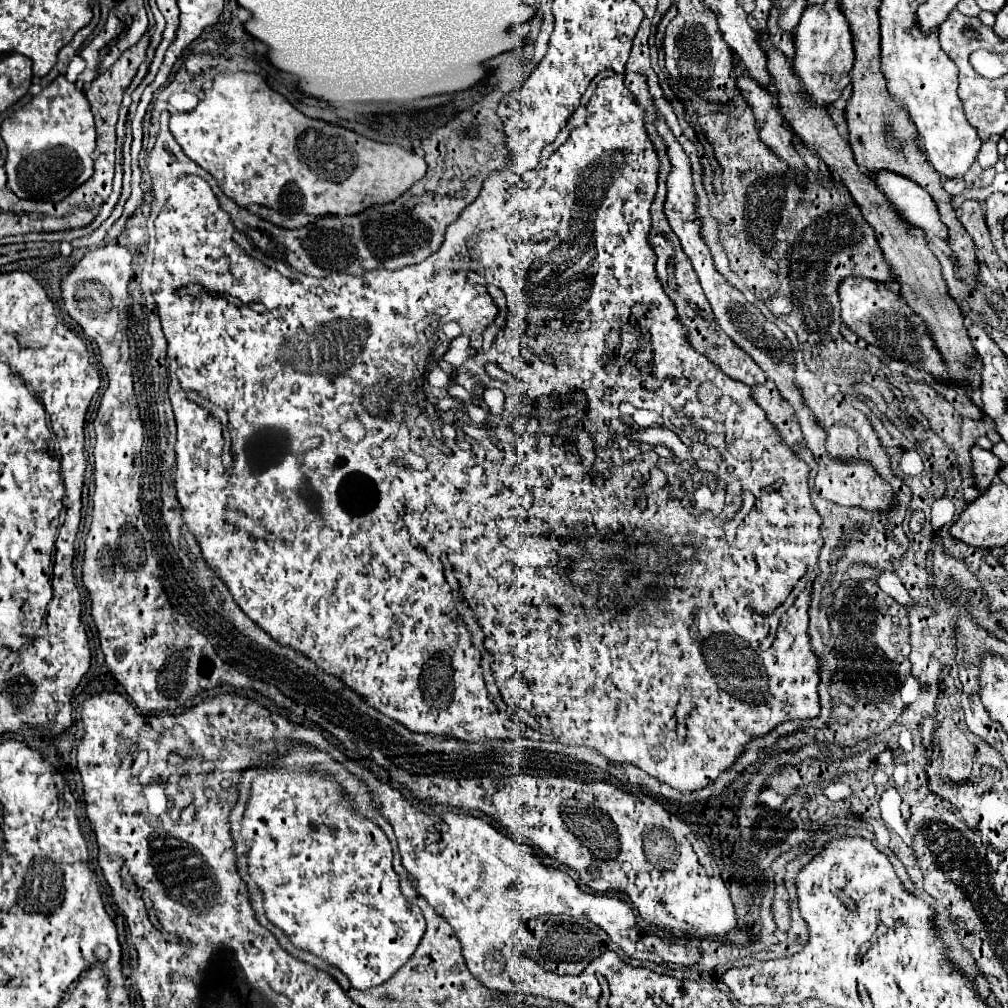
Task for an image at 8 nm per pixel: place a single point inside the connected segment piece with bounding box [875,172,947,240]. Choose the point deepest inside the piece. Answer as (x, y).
(916, 206)

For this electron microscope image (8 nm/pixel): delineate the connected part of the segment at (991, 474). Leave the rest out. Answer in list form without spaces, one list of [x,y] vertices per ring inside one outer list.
[[[979,446],[971,448],[971,458],[973,458],[973,466],[975,466],[977,488],[983,492],[983,490],[987,490],[993,484],[999,468],[1003,464],[1001,464],[1001,460],[991,450],[983,450]]]

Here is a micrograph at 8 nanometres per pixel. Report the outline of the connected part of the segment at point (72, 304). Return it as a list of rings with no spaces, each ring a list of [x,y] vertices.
[[[105,246],[105,248],[95,248],[91,252],[87,252],[77,264],[75,268],[63,276],[61,280],[61,298],[65,304],[67,314],[83,328],[83,332],[97,342],[99,346],[99,354],[101,354],[101,364],[107,372],[109,382],[123,382],[123,378],[127,378],[127,374],[131,374],[131,360],[129,360],[129,340],[127,340],[127,308],[125,302],[131,302],[129,294],[127,294],[127,284],[131,280],[131,260],[133,254],[127,248],[121,246]]]

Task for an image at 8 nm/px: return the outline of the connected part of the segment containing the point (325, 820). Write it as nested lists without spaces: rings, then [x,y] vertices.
[[[273,768],[263,770],[253,780],[251,800],[247,804],[245,818],[243,818],[241,826],[243,826],[243,836],[251,836],[251,840],[249,840],[249,874],[265,894],[263,906],[265,906],[267,918],[277,928],[281,928],[297,948],[309,950],[315,956],[337,966],[343,974],[347,974],[347,978],[351,980],[351,986],[361,988],[361,990],[379,986],[381,982],[389,980],[413,956],[413,952],[417,950],[417,946],[425,934],[425,918],[423,918],[421,910],[417,906],[411,906],[405,900],[405,896],[401,894],[399,876],[395,874],[395,870],[391,866],[391,846],[389,846],[387,836],[371,820],[355,814],[355,810],[349,806],[349,800],[343,796],[341,786],[333,778],[325,778],[319,772],[287,772],[287,770],[273,770]]]

